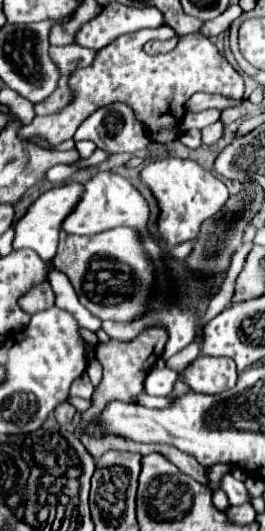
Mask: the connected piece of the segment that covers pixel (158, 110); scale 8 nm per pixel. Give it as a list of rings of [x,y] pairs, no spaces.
[[[168,26],[158,28],[142,28],[132,34],[124,34],[112,42],[114,46],[106,46],[98,50],[96,62],[84,70],[72,74],[72,90],[76,98],[70,106],[66,106],[60,114],[52,116],[36,116],[32,124],[22,126],[20,134],[30,138],[34,134],[46,138],[50,144],[60,144],[70,140],[94,110],[106,106],[108,102],[128,102],[132,110],[136,110],[136,118],[148,126],[148,130],[158,130],[162,126],[176,128],[178,120],[184,116],[184,102],[194,92],[210,92],[210,94],[224,94],[230,98],[242,98],[244,82],[242,76],[222,58],[216,46],[198,34],[188,34],[180,38],[176,50],[162,54],[162,56],[148,56],[142,46],[154,38],[172,38],[174,30]]]

